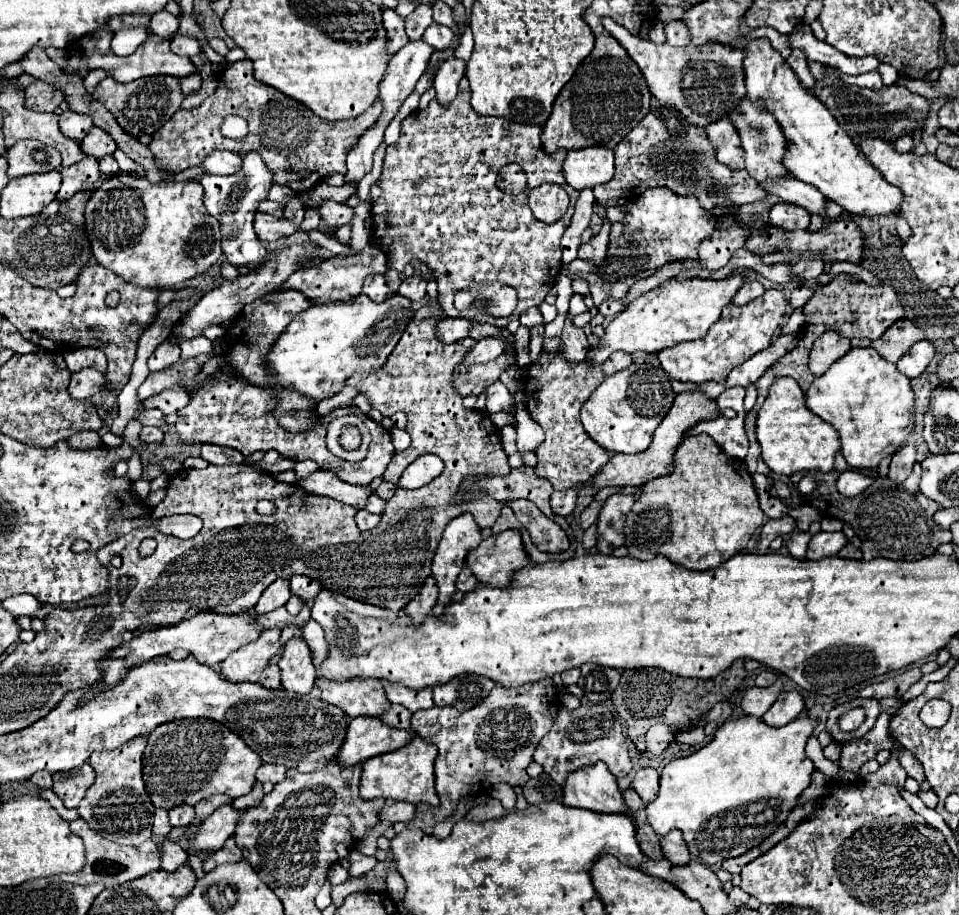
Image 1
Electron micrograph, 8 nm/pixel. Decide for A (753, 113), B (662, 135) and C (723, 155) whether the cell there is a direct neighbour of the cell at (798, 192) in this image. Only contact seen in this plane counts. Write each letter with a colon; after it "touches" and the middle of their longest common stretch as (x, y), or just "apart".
A: touches (772, 178)
B: touches (763, 189)
C: apart

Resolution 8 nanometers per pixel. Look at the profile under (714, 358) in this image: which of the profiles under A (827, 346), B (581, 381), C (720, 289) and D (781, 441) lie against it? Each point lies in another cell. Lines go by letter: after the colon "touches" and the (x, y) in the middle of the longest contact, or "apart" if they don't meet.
A: apart
B: apart
C: touches (701, 336)
D: apart

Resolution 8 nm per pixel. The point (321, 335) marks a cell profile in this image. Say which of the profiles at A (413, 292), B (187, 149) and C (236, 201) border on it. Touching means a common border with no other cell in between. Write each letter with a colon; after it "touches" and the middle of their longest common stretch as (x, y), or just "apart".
A: touches (405, 297)
B: apart
C: apart

